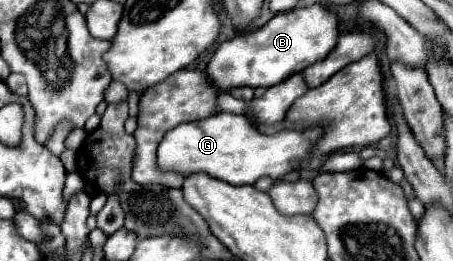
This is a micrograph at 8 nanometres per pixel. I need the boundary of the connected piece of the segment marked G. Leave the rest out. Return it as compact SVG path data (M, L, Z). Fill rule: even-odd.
M217 113L169 129L157 147L157 167L161 171L175 171L183 177L205 173L231 185L253 185L263 175L277 179L289 173L291 159L309 157L311 147L321 133L323 129L313 127L307 131L279 129L275 135L263 135L243 115Z

